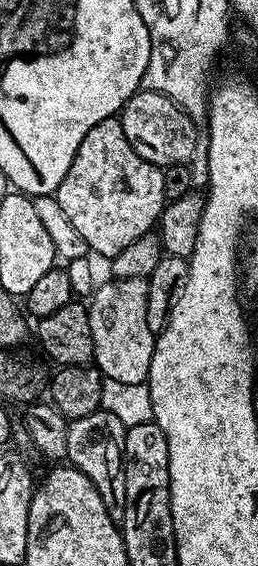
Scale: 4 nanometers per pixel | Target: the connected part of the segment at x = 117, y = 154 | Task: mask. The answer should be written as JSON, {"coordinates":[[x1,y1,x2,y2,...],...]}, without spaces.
{"coordinates":[[116,116,103,119,103,123,95,123,91,131,87,131,87,136,83,138,83,143,79,143,79,151,67,171,63,175,63,183,59,183,56,191,56,199,59,207,63,207,63,212,67,214,67,219,71,219,75,231,83,235,83,239,89,244,90,250,104,259,111,259,123,251,123,247,131,247,135,239,139,239,144,233,150,232,158,224,161,210,167,204,163,189,163,169,160,165,147,163,127,143,127,135,123,135,123,127]]}

